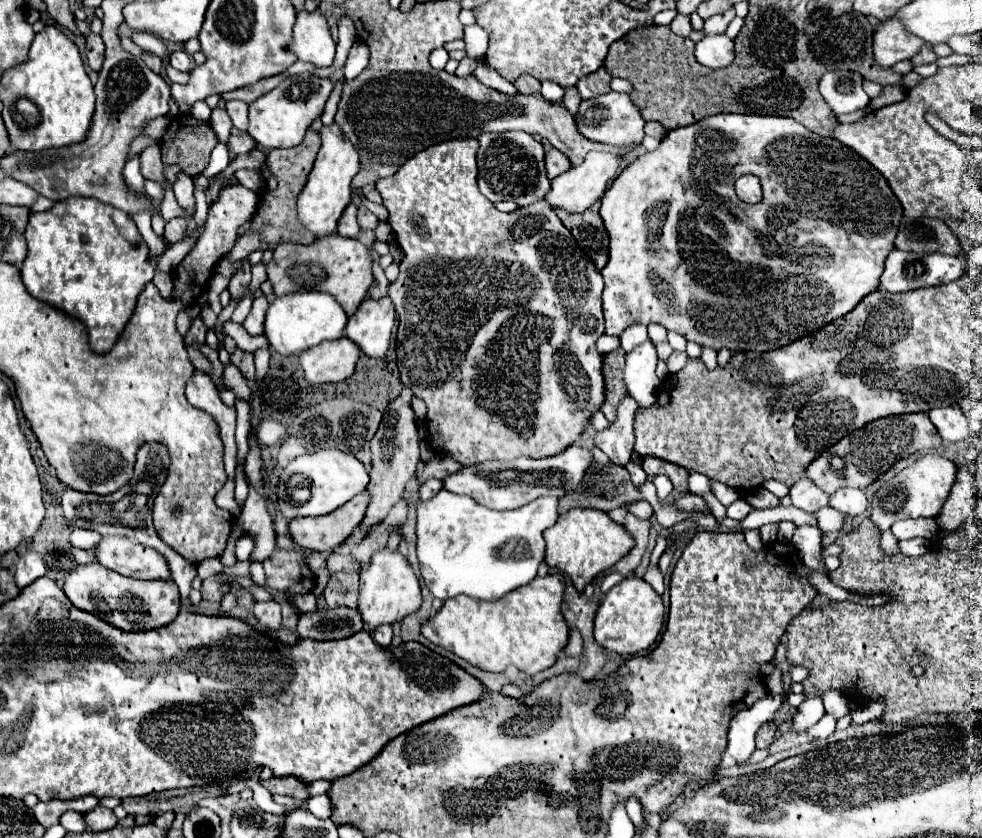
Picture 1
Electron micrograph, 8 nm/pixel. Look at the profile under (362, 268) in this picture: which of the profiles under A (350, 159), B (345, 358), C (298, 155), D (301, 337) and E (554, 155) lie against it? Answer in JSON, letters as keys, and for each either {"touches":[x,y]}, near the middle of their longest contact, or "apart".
{"A":{"touches":[326,234]},"B":"apart","C":{"touches":[295,242]},"D":{"touches":[318,291]},"E":"apart"}

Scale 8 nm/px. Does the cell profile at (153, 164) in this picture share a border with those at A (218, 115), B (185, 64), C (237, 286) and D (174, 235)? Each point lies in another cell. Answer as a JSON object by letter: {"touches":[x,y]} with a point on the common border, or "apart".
{"A":"apart","B":"apart","C":"apart","D":"apart"}

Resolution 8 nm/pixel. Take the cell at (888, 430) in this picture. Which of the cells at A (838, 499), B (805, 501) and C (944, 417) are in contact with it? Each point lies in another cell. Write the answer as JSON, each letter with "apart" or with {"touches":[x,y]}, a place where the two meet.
{"A":{"touches":[848,486]},"B":{"touches":[816,485]},"C":{"touches":[934,426]}}

